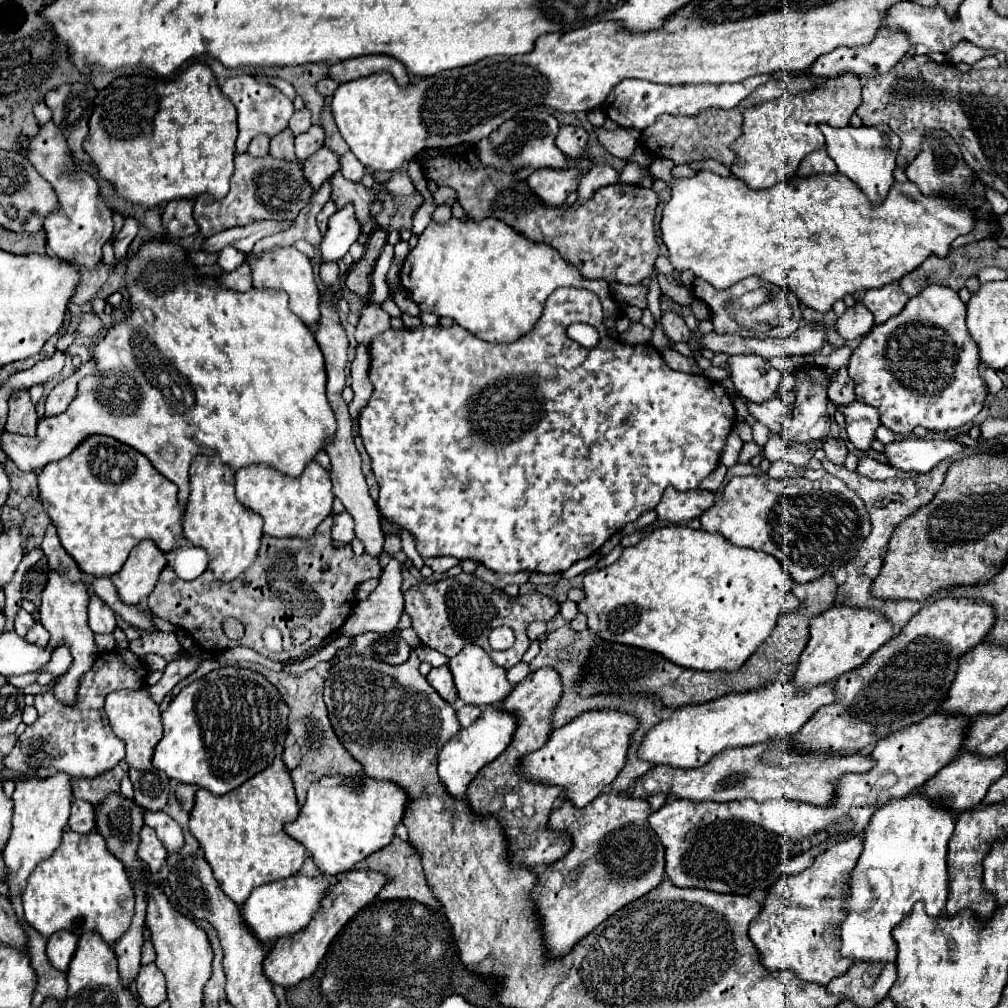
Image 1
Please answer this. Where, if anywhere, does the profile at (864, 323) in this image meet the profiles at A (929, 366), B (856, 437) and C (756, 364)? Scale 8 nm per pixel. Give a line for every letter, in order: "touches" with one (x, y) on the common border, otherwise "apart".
A: touches (866, 333)
B: apart
C: apart

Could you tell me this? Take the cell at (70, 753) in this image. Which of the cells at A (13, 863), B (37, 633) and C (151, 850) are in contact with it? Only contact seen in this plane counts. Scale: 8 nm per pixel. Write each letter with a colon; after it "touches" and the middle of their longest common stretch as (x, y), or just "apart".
A: touches (63, 772)
B: apart
C: apart

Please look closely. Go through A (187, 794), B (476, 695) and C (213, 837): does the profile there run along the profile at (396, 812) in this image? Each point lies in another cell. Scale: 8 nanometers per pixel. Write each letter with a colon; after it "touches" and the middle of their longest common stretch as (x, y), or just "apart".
A: apart
B: apart
C: touches (293, 837)

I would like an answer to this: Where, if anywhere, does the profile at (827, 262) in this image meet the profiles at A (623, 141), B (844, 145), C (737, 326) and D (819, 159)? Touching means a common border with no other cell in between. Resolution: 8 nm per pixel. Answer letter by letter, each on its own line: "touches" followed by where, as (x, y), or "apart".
A: apart
B: touches (862, 190)
C: touches (789, 290)
D: touches (817, 174)

